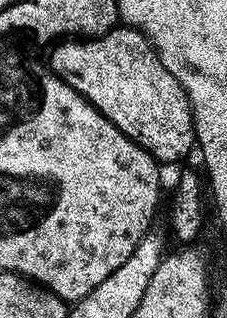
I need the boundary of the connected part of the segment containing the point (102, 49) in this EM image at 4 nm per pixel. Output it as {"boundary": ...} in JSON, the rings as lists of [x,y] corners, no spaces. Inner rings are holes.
{"boundary":[[[117,26],[96,38],[69,38],[56,49],[55,60],[65,83],[74,92],[84,96],[105,119],[111,121],[126,138],[133,140],[154,160],[162,165],[173,164],[183,159],[189,151],[194,151],[195,125],[185,85],[161,59],[160,51],[144,32],[132,26]]]}

